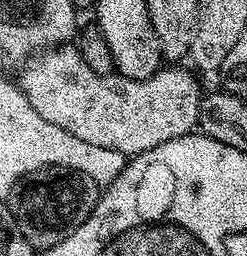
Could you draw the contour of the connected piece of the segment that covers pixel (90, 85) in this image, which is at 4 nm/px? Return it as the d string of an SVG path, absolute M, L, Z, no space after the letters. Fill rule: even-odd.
M77 48L66 55L50 57L50 61L42 61L38 69L30 69L26 77L22 77L22 85L26 85L30 93L28 103L48 123L56 123L64 131L74 133L76 139L84 139L84 143L96 143L96 147L108 147L112 151L120 151L127 155L137 155L152 147L160 147L160 143L168 143L177 137L185 137L199 124L199 110L202 108L203 91L198 90L198 81L186 69L159 68L146 81L133 81L121 75L97 73Z

